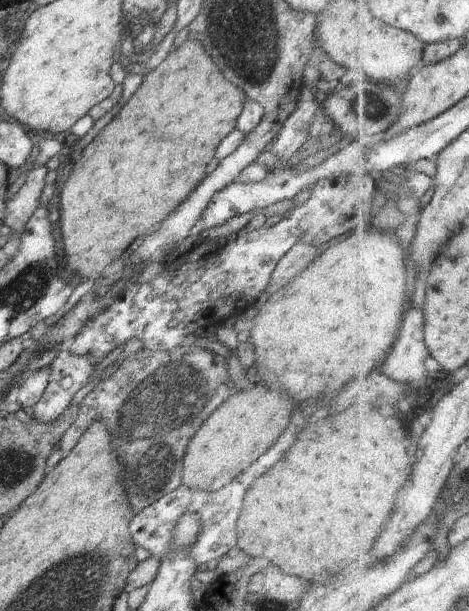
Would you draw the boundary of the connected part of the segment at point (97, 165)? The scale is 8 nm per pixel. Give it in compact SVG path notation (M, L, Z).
M187 39L173 54L169 53L168 57L155 69L149 71L143 77L143 84L134 92L132 96L121 110L112 118L106 126L104 126L98 135L81 150L81 159L77 162L66 162L71 176L68 177L60 194L60 226L61 238L64 244L65 260L62 265L67 275L71 276L75 273L81 278L88 277L89 280L99 280L99 274L105 266L109 266L111 262L117 258L125 256L125 250L135 242L137 238L144 239L151 231L159 226L163 220L167 220L176 208L195 190L195 187L206 177L205 168L207 164L216 156L216 150L221 141L229 132L236 128L237 118L241 114L244 102L247 98L246 94L237 86L229 84L215 62L205 54L203 46L200 42L193 39Z

